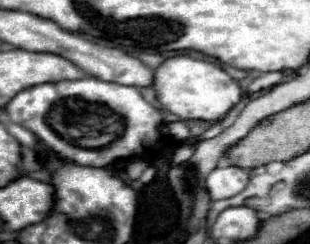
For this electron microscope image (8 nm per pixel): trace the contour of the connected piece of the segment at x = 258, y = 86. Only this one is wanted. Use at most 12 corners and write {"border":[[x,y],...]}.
{"border":[[282,71],[260,73],[248,87],[250,93],[270,89],[282,81]]}

